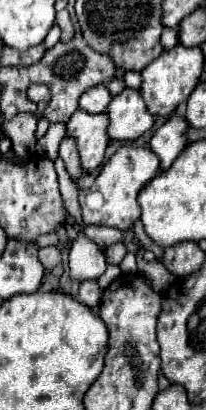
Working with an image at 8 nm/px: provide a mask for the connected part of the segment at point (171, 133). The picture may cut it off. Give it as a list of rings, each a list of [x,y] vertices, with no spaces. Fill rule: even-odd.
[[[173,113],[153,135],[149,147],[161,159],[161,169],[169,169],[169,165],[177,159],[177,155],[187,145],[187,129],[189,123],[183,115]]]

